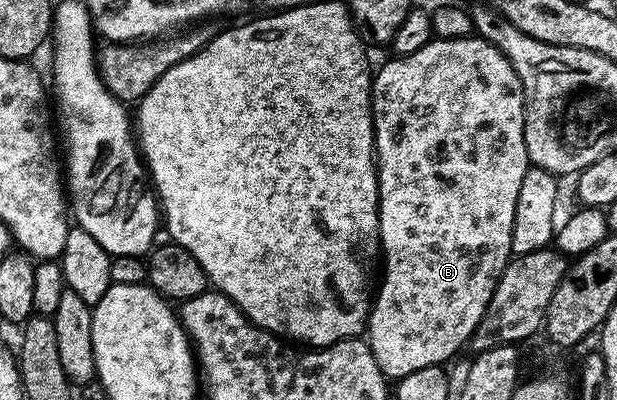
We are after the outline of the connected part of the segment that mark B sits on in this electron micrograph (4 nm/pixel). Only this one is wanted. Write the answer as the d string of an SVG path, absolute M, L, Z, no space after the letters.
M478 36L469 38L435 38L429 44L425 44L425 48L417 48L417 52L391 56L391 59L389 59L380 70L376 69L374 71L371 84L371 123L373 124L373 132L375 133L375 164L379 171L379 245L381 247L381 262L383 258L383 283L380 284L379 290L377 286L377 289L374 291L371 308L367 311L365 340L373 352L373 360L377 360L377 364L381 368L384 378L388 380L398 380L409 376L409 372L418 372L421 368L447 364L447 361L449 361L462 346L466 347L468 343L470 343L473 332L481 320L481 316L485 316L485 308L493 296L495 285L498 284L504 268L512 257L511 237L513 236L513 220L515 219L515 209L517 208L517 192L521 192L521 180L525 180L525 172L529 168L527 149L525 148L525 132L523 131L524 120L525 108L523 107L523 89L521 88L521 80L517 76L517 72L513 72L513 64L509 64L509 60L497 47L493 44L489 44L484 38Z

